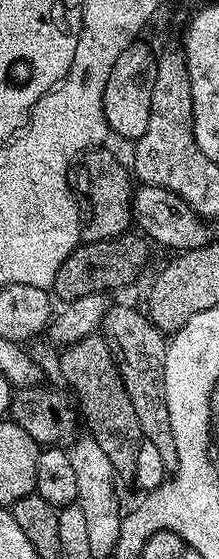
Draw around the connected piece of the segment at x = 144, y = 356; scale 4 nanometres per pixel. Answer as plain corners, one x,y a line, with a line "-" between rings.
112,304
103,316
102,336
106,337
111,354
119,365
119,373
123,376
125,391
129,391
129,403
133,403
133,412
137,415
137,423
141,423
143,440
153,443
153,448
161,454
164,470
174,471
177,467
177,439
173,439
173,427
169,423
169,407
165,399
165,355
167,341
156,325
151,323
150,316
138,313
131,305

